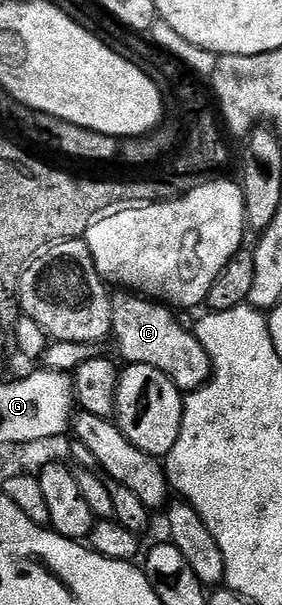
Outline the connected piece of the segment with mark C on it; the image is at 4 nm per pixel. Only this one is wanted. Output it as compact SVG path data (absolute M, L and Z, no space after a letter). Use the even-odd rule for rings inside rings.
M118 292L113 295L112 338L118 341L118 350L127 363L156 368L164 372L172 384L183 392L199 390L210 380L212 373L208 352L200 344L194 330L180 328L175 311L162 303L147 300L134 292Z

